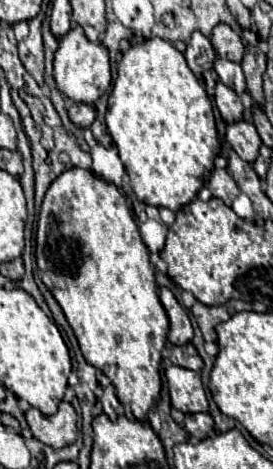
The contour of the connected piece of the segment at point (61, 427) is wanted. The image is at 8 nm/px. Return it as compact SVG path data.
M61 402L53 418L33 408L27 410L25 418L33 436L51 448L65 448L77 440L77 414L69 402Z

